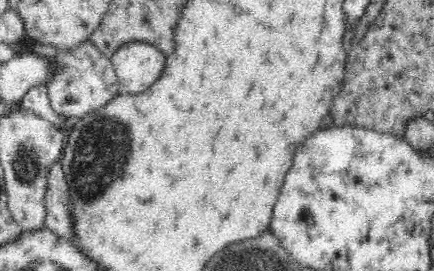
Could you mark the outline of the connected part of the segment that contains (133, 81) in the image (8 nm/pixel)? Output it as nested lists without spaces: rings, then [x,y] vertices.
[[[125,43],[112,53],[111,62],[120,82],[120,90],[127,93],[146,91],[162,73],[165,55],[150,43]]]

